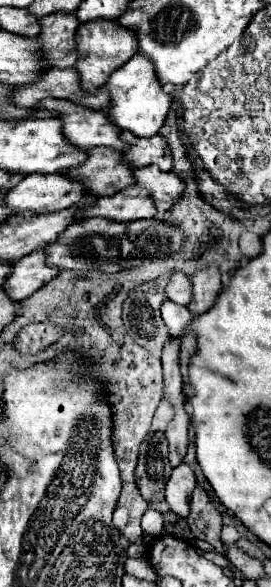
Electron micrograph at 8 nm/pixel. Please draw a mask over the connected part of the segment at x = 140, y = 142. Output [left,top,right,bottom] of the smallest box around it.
[124,136,174,170]

